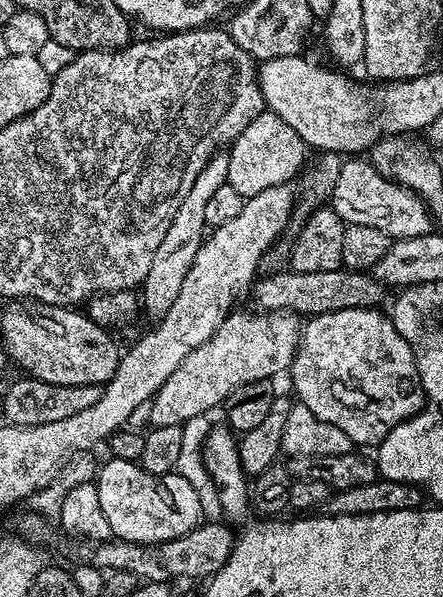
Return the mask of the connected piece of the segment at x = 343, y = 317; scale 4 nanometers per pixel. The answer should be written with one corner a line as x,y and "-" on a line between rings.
381,308
345,309
331,313
316,313
301,326
298,350
290,364
288,378
294,384
293,396
297,404
308,407
316,419
340,427
355,445
377,447
400,423
414,417
422,409
424,394
416,371
412,347
396,331
393,320
382,314

